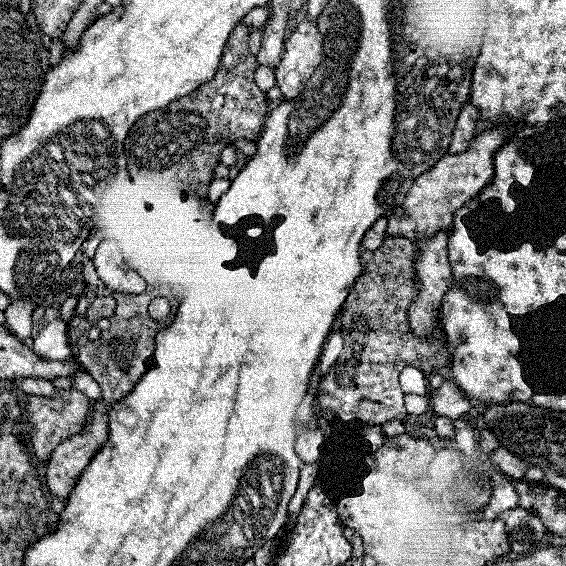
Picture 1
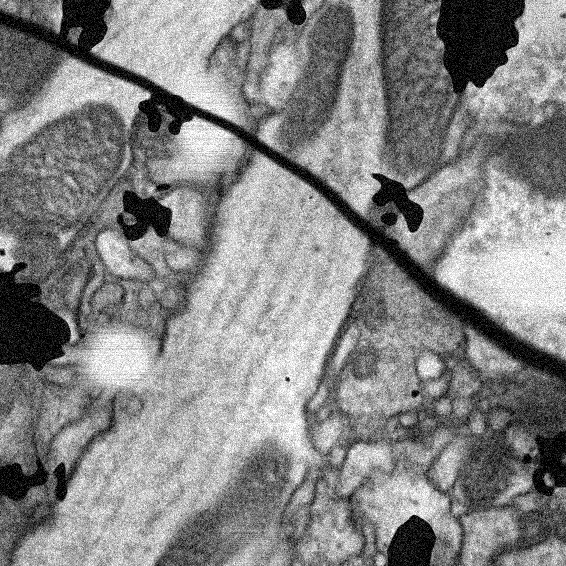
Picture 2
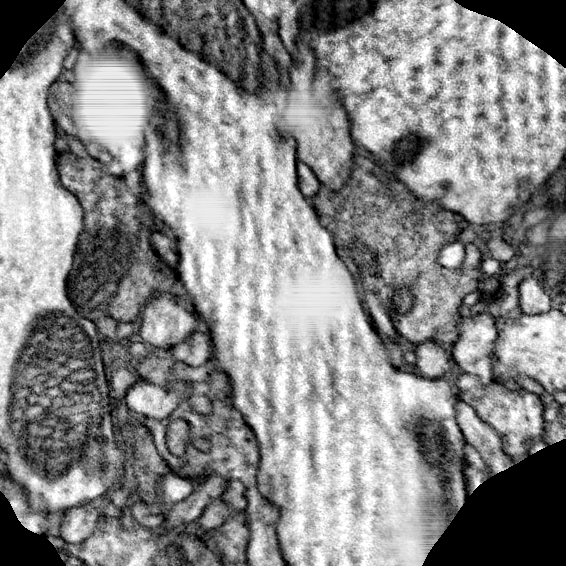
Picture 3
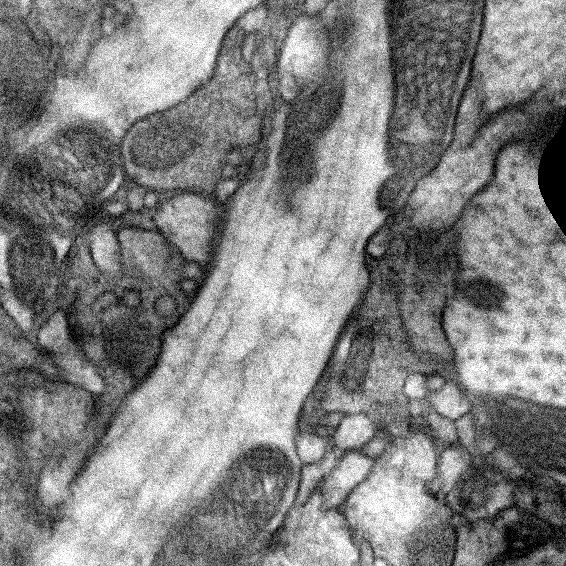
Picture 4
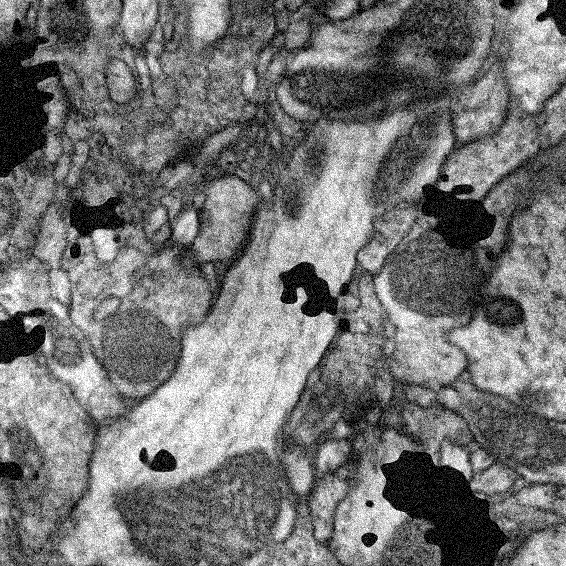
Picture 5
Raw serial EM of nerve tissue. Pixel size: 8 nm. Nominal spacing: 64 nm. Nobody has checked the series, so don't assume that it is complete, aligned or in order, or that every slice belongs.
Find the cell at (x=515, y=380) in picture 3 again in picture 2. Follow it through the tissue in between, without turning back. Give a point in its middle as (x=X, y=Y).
(x=365, y=527)

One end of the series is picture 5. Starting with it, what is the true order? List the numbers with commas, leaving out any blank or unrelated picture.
5, 4, 1, 2, 3

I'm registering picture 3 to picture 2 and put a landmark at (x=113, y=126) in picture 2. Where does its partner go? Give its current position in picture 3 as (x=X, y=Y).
(x=58, y=319)

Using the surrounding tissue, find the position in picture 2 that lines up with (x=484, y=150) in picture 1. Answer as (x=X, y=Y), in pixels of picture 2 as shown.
(x=477, y=159)

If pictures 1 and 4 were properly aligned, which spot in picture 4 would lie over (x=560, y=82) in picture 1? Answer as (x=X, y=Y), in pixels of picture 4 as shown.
(x=559, y=70)

